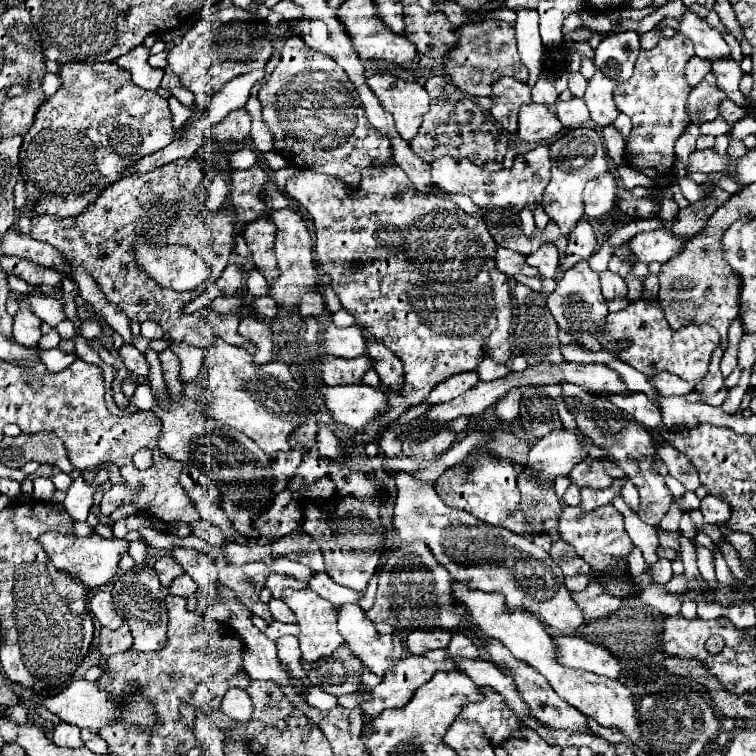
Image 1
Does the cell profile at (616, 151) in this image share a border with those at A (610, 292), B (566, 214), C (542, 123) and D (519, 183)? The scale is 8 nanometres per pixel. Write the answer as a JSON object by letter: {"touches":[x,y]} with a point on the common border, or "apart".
{"A":"apart","B":{"touches":[609,157]},"C":"apart","D":"apart"}

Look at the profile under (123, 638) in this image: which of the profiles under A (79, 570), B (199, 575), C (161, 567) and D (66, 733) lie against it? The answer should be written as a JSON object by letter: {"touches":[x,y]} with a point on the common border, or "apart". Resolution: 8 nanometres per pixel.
{"A":"apart","B":"apart","C":"apart","D":"apart"}

